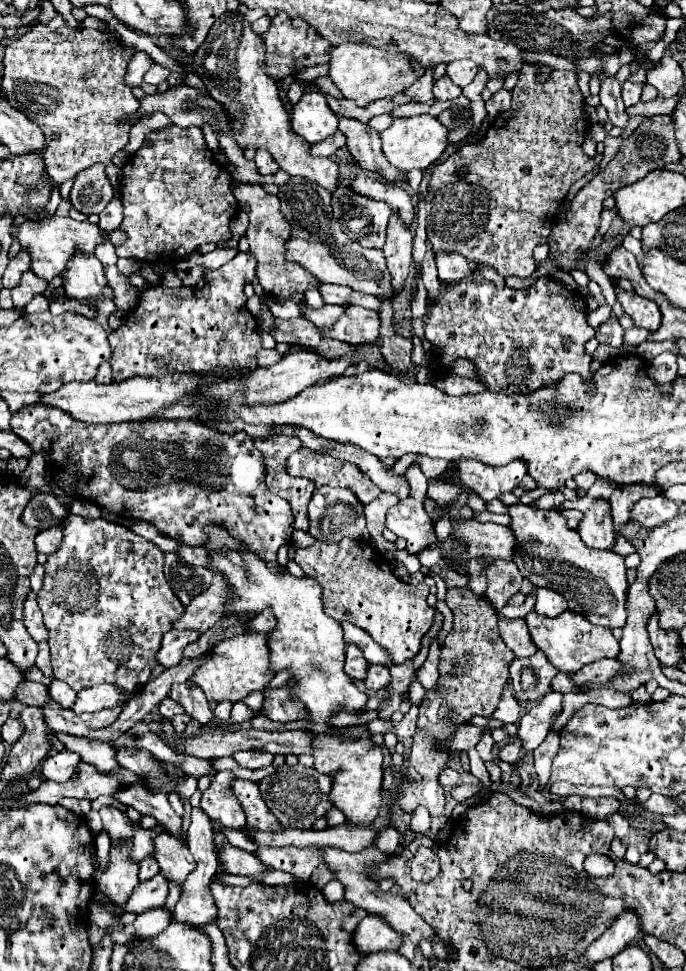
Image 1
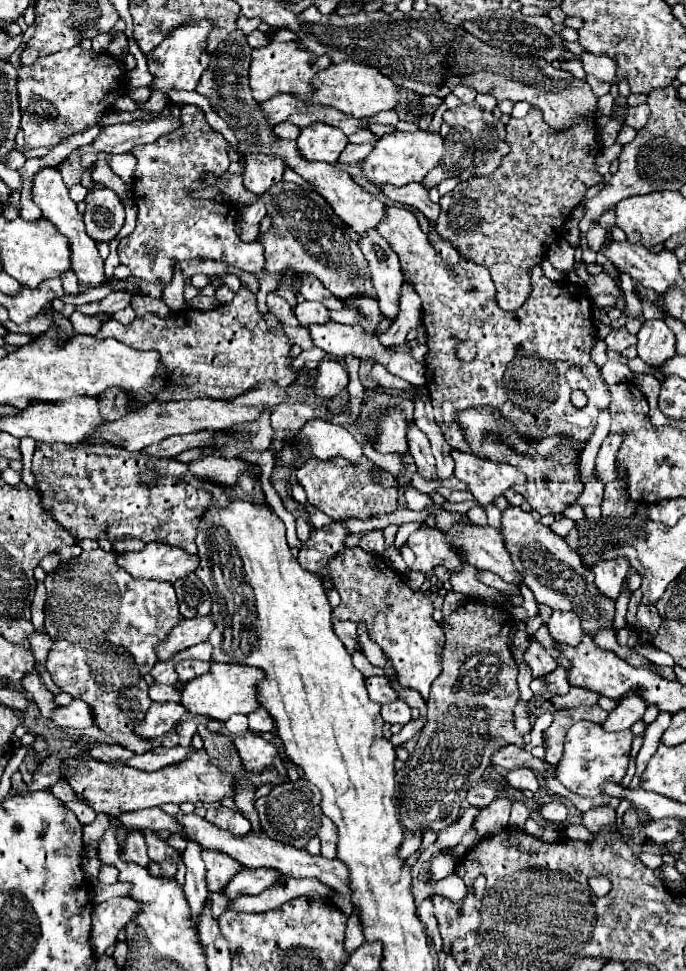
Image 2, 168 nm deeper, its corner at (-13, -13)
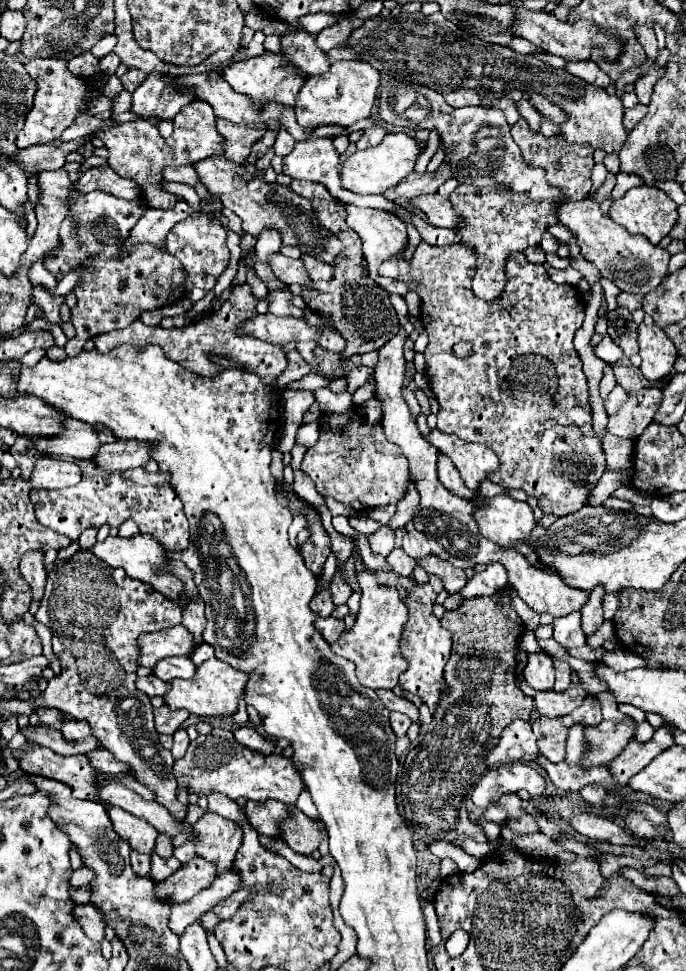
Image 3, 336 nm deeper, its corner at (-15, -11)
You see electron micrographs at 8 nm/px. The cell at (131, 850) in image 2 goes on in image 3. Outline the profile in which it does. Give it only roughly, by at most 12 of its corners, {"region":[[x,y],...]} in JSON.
{"region":[[132,850],[134,872],[150,872],[150,856]]}

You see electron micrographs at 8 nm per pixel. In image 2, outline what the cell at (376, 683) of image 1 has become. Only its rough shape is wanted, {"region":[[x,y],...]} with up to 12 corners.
{"region":[[404,700],[382,706],[388,724],[410,722],[410,706]]}

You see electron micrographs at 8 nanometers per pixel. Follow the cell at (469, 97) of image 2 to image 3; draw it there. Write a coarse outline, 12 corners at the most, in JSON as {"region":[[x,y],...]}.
{"region":[[458,88],[444,96],[452,108],[478,106],[474,88]]}

